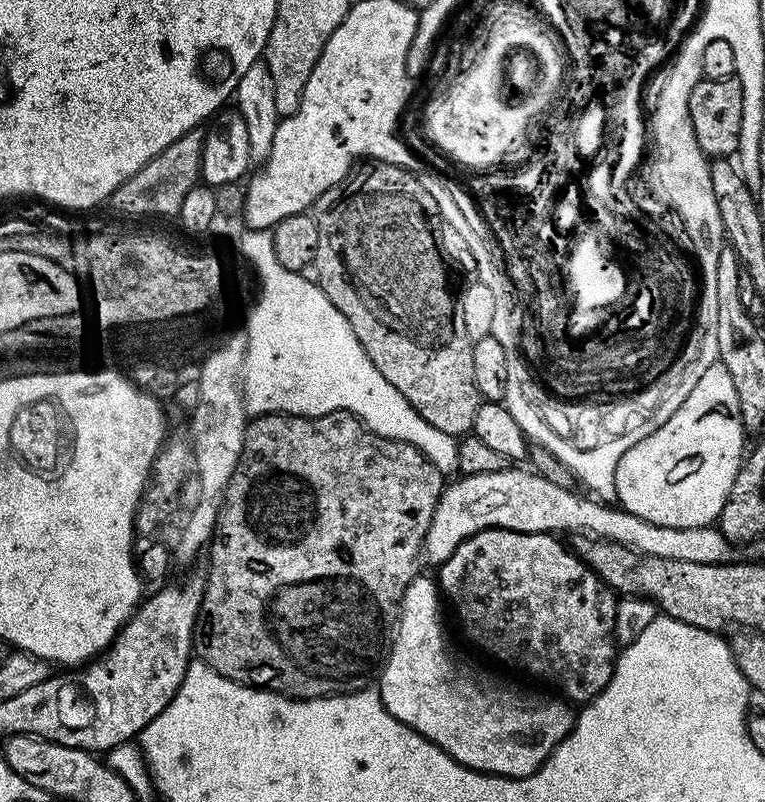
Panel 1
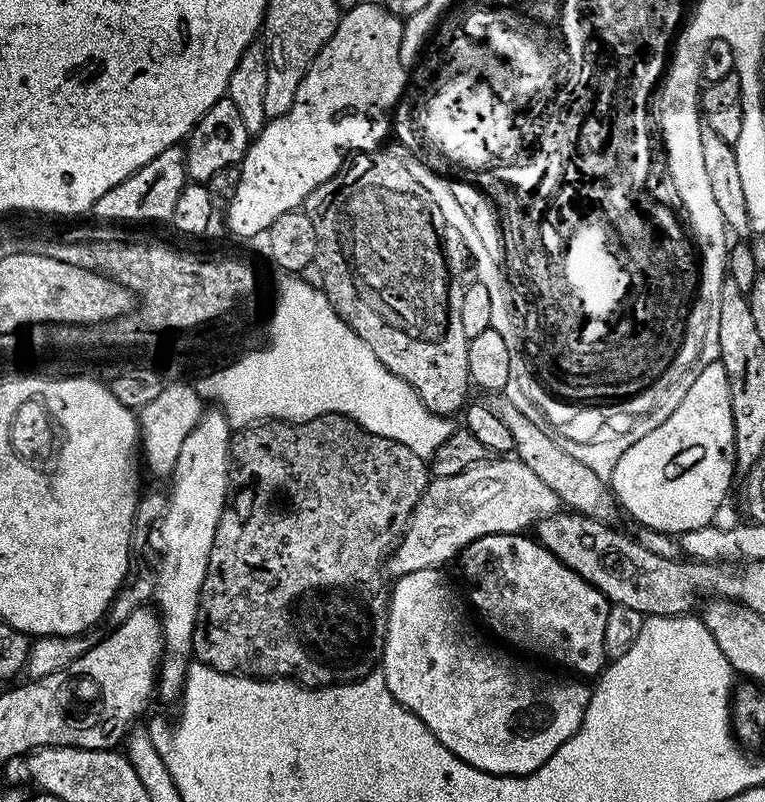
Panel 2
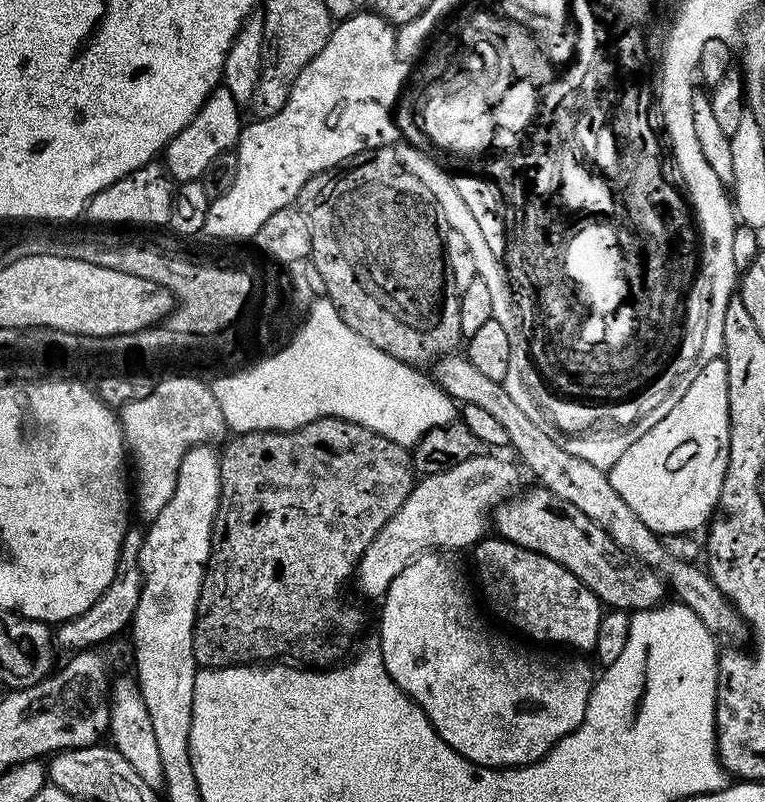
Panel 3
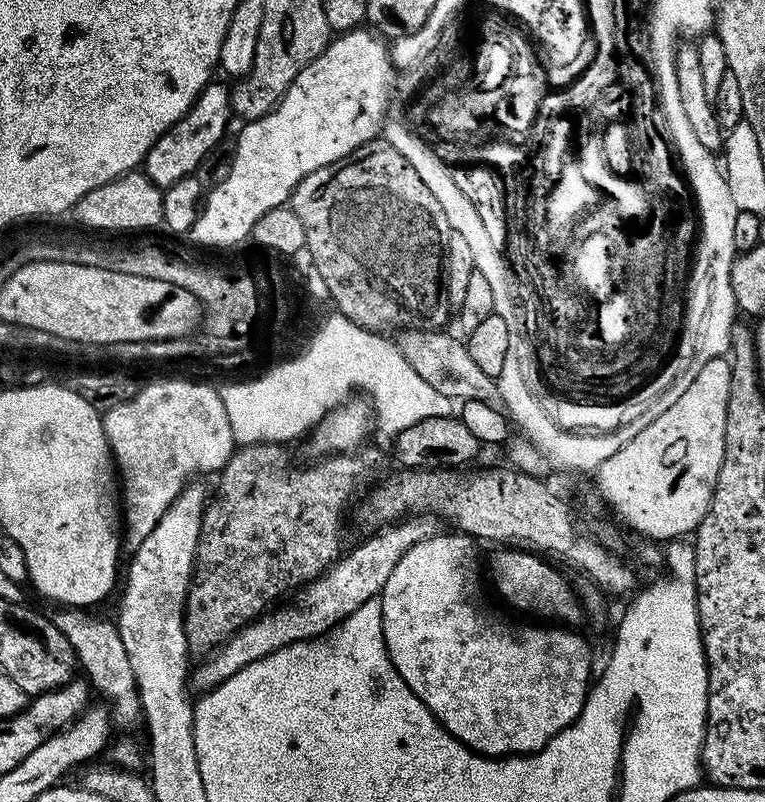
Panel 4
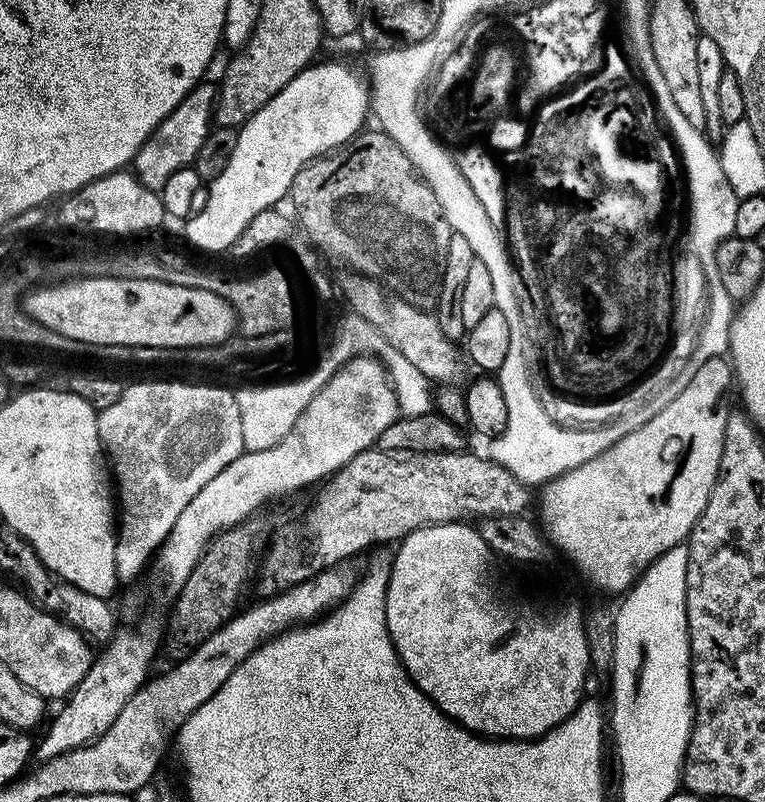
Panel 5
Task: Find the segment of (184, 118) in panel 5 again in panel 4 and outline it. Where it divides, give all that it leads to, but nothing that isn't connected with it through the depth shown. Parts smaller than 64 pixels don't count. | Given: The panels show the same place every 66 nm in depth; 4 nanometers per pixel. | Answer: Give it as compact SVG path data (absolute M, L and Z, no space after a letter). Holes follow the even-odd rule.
M213 82L201 90L198 99L192 103L192 108L180 119L174 122L150 146L142 165L145 176L150 178L161 190L174 186L178 178L193 175L199 169L201 162L225 139L224 131L228 128L228 119L233 119L232 93L229 85Z

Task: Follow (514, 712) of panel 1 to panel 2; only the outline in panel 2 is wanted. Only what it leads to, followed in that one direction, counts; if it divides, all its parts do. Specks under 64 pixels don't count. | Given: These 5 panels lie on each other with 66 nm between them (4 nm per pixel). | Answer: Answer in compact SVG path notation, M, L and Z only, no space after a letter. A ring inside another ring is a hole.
M440 568L414 570L410 574L399 577L391 585L388 601L388 629L382 657L382 671L386 678L386 686L390 686L390 694L394 698L398 698L398 702L410 709L415 716L422 718L422 722L426 722L430 734L434 734L434 738L438 738L438 742L442 742L442 746L446 746L446 750L450 750L458 758L462 758L462 762L495 776L529 776L531 772L538 770L538 766L542 766L546 762L546 758L550 758L550 754L554 754L554 750L558 750L558 746L562 746L562 742L566 742L566 738L574 735L578 726L582 726L586 706L592 697L592 688L584 685L587 683L580 678L559 680L558 677L547 676L546 673L539 672L536 668L527 668L526 665L519 664L514 657L507 656L506 653L499 652L496 648L491 648L486 641L479 640L474 633L468 632L468 620L464 617L465 605L462 600L462 605L460 605L460 600L456 597L451 582L442 573Z

